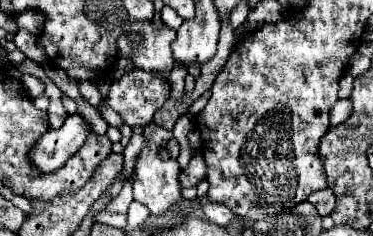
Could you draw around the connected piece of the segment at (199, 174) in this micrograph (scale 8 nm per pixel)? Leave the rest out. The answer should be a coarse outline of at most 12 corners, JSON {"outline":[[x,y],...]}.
{"outline":[[201,152],[181,170],[179,184],[183,188],[197,186],[207,174]]}

